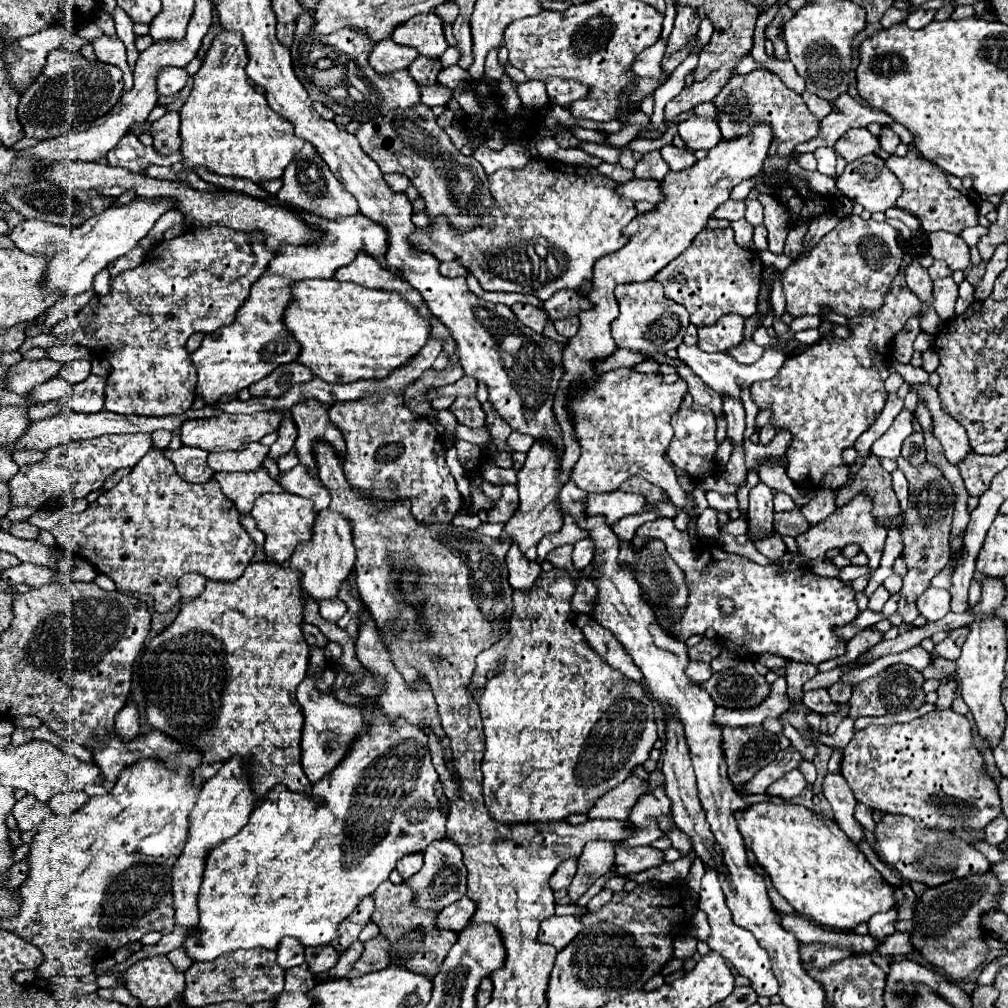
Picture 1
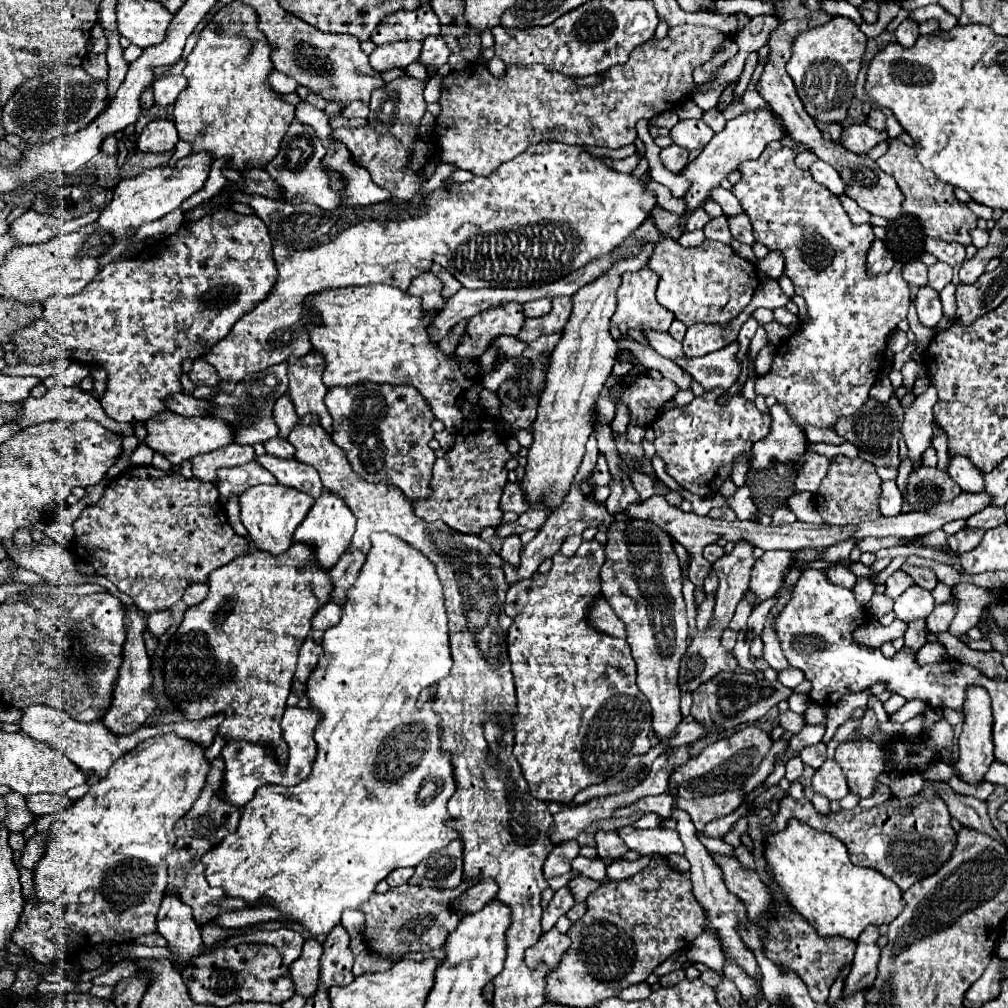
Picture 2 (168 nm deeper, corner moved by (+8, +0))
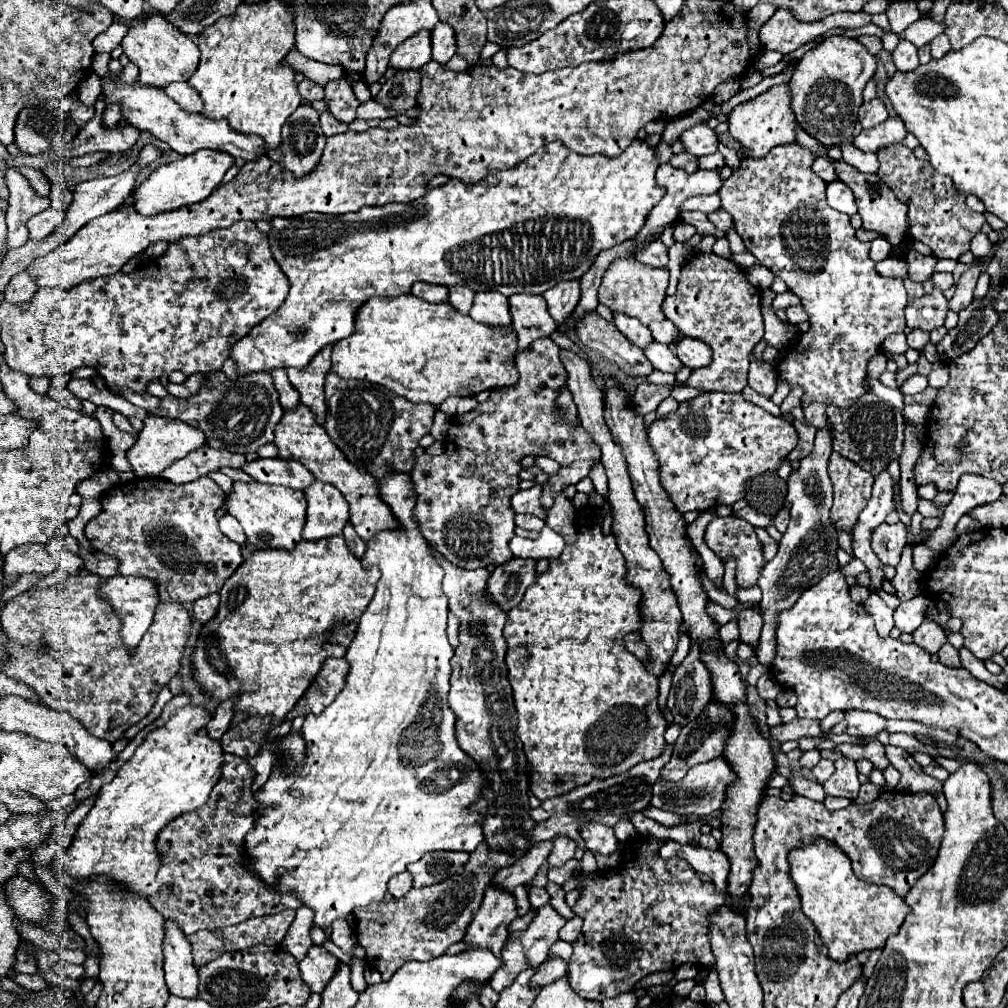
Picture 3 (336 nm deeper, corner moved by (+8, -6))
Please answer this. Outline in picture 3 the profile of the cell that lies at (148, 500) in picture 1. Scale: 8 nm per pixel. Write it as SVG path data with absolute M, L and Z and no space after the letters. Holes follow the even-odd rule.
M136 477L132 481L118 483L116 487L112 487L112 491L108 491L108 495L100 497L102 511L88 521L84 533L88 543L96 551L118 559L120 575L146 577L154 581L160 603L192 603L200 597L220 591L224 581L242 563L240 545L230 541L218 529L216 511L220 509L224 499L224 491L210 477L202 477L186 485L174 485L164 481L162 477Z

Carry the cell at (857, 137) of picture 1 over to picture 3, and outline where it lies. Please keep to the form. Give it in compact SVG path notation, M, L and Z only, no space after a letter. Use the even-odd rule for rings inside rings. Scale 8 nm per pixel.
M888 117L884 123L858 133L852 143L860 151L878 153L880 149L884 149L892 143L900 143L904 139L904 135L906 135L906 127L904 127L902 119L900 117Z

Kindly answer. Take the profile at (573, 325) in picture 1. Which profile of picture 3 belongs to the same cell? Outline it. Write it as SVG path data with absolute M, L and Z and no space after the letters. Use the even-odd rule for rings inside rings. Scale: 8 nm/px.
M568 281L568 283L558 283L556 287L548 289L544 293L544 299L548 303L548 311L554 321L564 321L576 307L580 299L580 287L578 281Z

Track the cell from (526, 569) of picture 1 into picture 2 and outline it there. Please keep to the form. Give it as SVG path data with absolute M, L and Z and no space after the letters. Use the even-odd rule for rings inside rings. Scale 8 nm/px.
M510 535L504 539L502 543L502 551L500 551L500 557L504 561L508 561L510 565L518 565L520 563L520 551L522 551L522 541L520 541L520 535Z

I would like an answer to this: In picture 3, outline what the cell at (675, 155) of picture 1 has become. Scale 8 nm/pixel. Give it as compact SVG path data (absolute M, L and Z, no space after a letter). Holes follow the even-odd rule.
M682 151L678 155L672 155L670 165L676 167L676 169L684 169L688 173L694 173L696 171L696 157L690 155L690 153L686 153L686 151Z

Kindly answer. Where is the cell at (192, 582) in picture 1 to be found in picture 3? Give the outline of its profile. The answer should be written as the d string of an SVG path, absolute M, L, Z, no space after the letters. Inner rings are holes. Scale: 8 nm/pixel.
M208 595L204 599L198 599L198 601L192 603L192 615L200 623L206 623L208 619L214 617L214 613L218 609L218 603L220 603L220 595Z

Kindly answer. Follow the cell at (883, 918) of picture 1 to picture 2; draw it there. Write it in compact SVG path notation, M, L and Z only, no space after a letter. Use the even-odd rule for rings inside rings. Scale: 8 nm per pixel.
M868 927L856 939L856 955L850 973L844 981L842 997L850 997L852 993L858 993L860 989L868 989L874 983L878 975L878 959L880 959L880 949L876 945L876 939L878 939L876 927Z

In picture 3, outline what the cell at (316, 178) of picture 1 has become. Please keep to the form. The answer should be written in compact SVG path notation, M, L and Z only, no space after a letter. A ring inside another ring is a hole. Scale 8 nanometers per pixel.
M302 105L288 117L280 147L268 157L282 169L290 171L296 179L302 179L318 167L324 143L326 137L320 129L318 111Z

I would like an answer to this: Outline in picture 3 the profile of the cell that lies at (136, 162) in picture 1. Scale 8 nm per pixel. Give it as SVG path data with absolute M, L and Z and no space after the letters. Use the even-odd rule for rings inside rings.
M110 103L104 109L104 117L102 117L104 121L102 121L102 125L104 127L114 127L120 117L122 117L122 105L120 103Z

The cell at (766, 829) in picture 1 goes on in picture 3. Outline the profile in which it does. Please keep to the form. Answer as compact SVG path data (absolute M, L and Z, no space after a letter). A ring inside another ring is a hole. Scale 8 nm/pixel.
M824 837L792 849L788 853L788 863L790 879L800 895L802 911L828 947L828 955L836 961L846 961L850 955L856 955L864 949L874 951L882 947L908 915L908 905L902 897L898 897L886 885L874 885L858 879L850 867L848 855Z

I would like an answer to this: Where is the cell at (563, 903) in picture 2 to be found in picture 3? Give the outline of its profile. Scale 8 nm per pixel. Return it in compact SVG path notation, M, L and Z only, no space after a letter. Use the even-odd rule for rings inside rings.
M544 905L538 909L534 921L530 923L530 927L526 931L518 931L518 933L512 933L508 943L504 945L502 949L502 967L496 969L496 973L492 975L490 979L490 985L494 991L502 991L504 987L508 987L508 983L512 983L512 979L516 979L516 975L520 971L524 971L524 967L538 967L546 955L548 955L548 949L552 947L552 943L558 941L558 931L564 927L566 919L552 907L552 905Z

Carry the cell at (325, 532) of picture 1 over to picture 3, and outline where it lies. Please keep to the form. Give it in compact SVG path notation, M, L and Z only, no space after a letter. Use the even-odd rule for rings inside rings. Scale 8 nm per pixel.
M314 481L308 491L304 491L308 501L306 525L302 539L318 541L334 535L342 535L346 523L350 521L348 503L342 493L328 483Z

